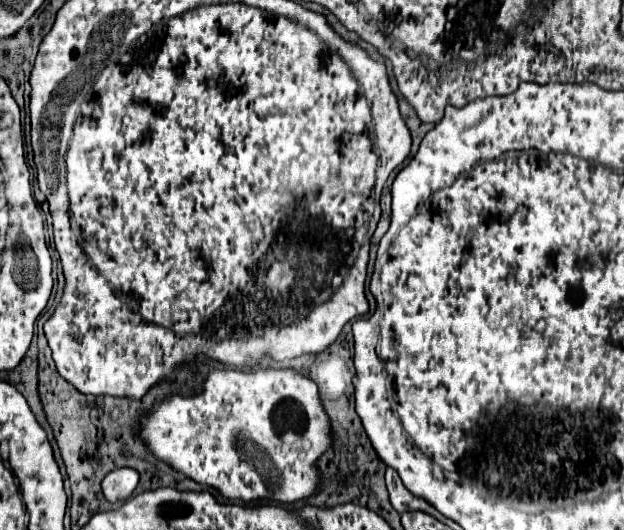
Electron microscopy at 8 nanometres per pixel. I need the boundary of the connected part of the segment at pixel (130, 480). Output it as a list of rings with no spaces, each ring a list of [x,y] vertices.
[[[119,468],[105,476],[103,494],[109,502],[123,502],[139,484],[139,472],[133,468]]]

